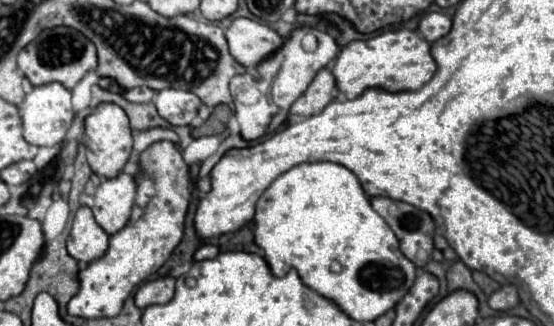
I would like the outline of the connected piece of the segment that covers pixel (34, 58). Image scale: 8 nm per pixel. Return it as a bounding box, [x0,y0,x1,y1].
[17,27,97,89]

